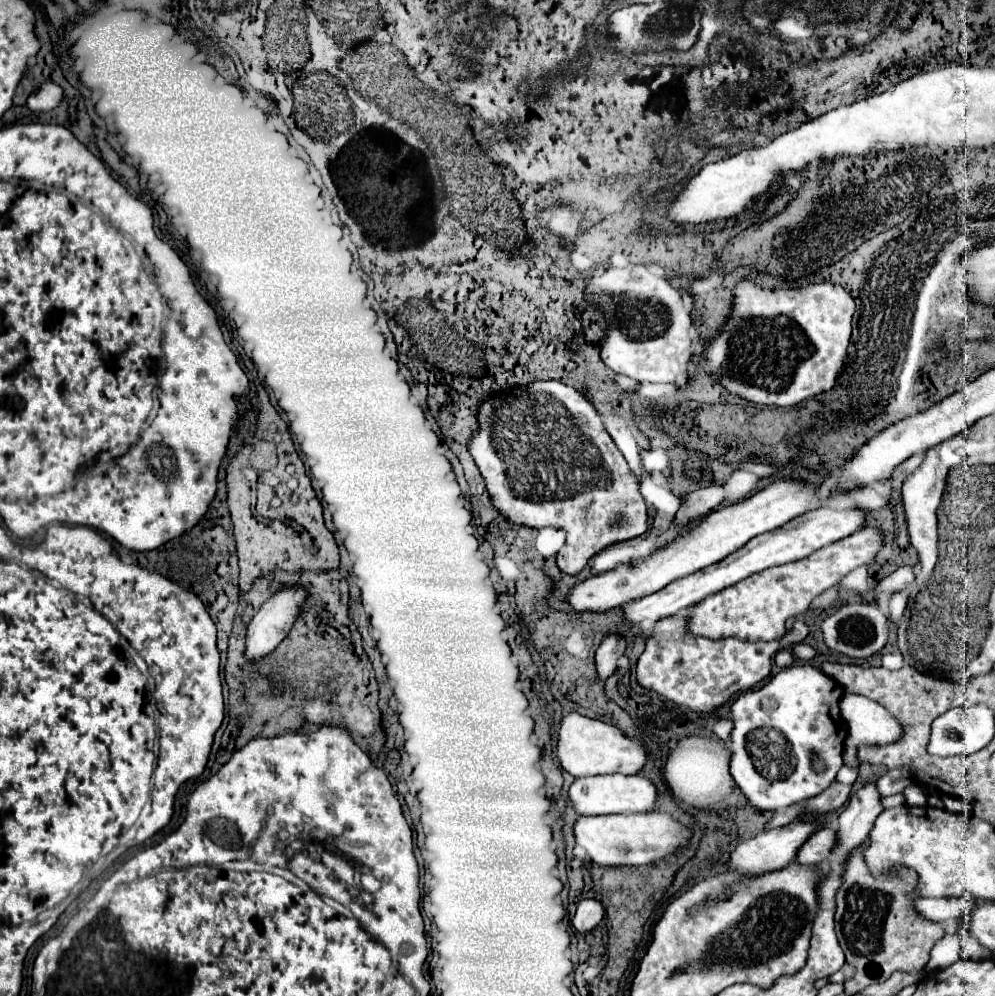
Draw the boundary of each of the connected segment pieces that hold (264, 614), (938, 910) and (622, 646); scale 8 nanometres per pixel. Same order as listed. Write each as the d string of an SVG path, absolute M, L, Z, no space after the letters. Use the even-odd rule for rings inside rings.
M288 587L272 595L260 611L254 615L248 627L246 657L250 661L262 659L286 637L294 619L298 617L298 607L306 599L302 587Z
M964 895L964 897L942 897L916 899L914 909L920 917L928 921L958 921L964 917L970 909L974 907L974 897Z
M606 635L602 645L596 651L596 675L600 681L606 681L616 671L618 657L626 651L626 641L618 635Z

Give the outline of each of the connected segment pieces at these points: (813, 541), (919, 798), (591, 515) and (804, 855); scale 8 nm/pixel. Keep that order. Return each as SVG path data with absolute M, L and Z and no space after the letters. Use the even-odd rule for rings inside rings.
M848 507L848 509L814 509L814 511L808 511L800 517L794 517L792 521L788 521L786 525L774 529L774 531L768 531L768 533L762 533L758 537L754 537L752 541L748 541L744 547L740 547L738 551L734 551L732 555L724 557L722 561L710 565L710 567L704 567L688 577L682 577L678 581L674 581L672 585L666 585L664 589L648 595L648 597L642 597L638 601L632 601L628 605L622 607L622 619L618 621L620 625L628 623L628 625L642 625L646 619L654 619L654 621L660 621L664 617L670 617L670 615L676 615L684 609L688 609L692 603L698 603L702 601L704 597L712 595L712 593L718 593L722 591L724 587L730 587L746 577L750 577L752 573L758 573L758 571L764 571L772 565L784 565L784 563L792 563L792 561L798 561L802 557L808 557L812 555L816 549L822 549L826 545L832 545L848 535L852 535L854 531L862 529L866 523L866 511L864 509L858 509L858 507Z
M917 784L911 785L903 791L908 805L926 807L927 795Z
M530 381L526 385L510 389L510 393L504 389L494 395L494 401L492 397L486 397L478 405L476 421L478 427L472 431L468 451L486 481L494 509L514 525L524 525L530 529L564 529L566 543L556 555L556 565L562 573L576 575L584 569L590 557L608 545L646 533L648 507L640 493L640 477L628 469L624 455L602 427L598 413L576 389L560 381ZM618 519L624 523L612 529L612 523Z
M820 827L808 841L804 841L792 863L800 863L802 867L818 865L824 859L828 859L834 843L836 843L836 831L830 827Z

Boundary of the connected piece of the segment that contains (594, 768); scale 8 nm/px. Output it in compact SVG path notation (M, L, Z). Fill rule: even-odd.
M564 713L560 727L558 727L556 757L560 761L560 767L564 771L568 771L572 777L606 775L606 773L636 775L646 761L646 751L642 749L642 745L628 739L614 725L600 723L596 719L590 719L590 717L578 715L578 713Z

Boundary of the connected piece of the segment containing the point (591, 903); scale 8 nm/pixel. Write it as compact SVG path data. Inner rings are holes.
M582 899L578 903L578 909L576 909L576 915L572 919L572 927L578 931L578 933L590 933L604 917L604 909L602 909L602 903L596 901L596 899Z

